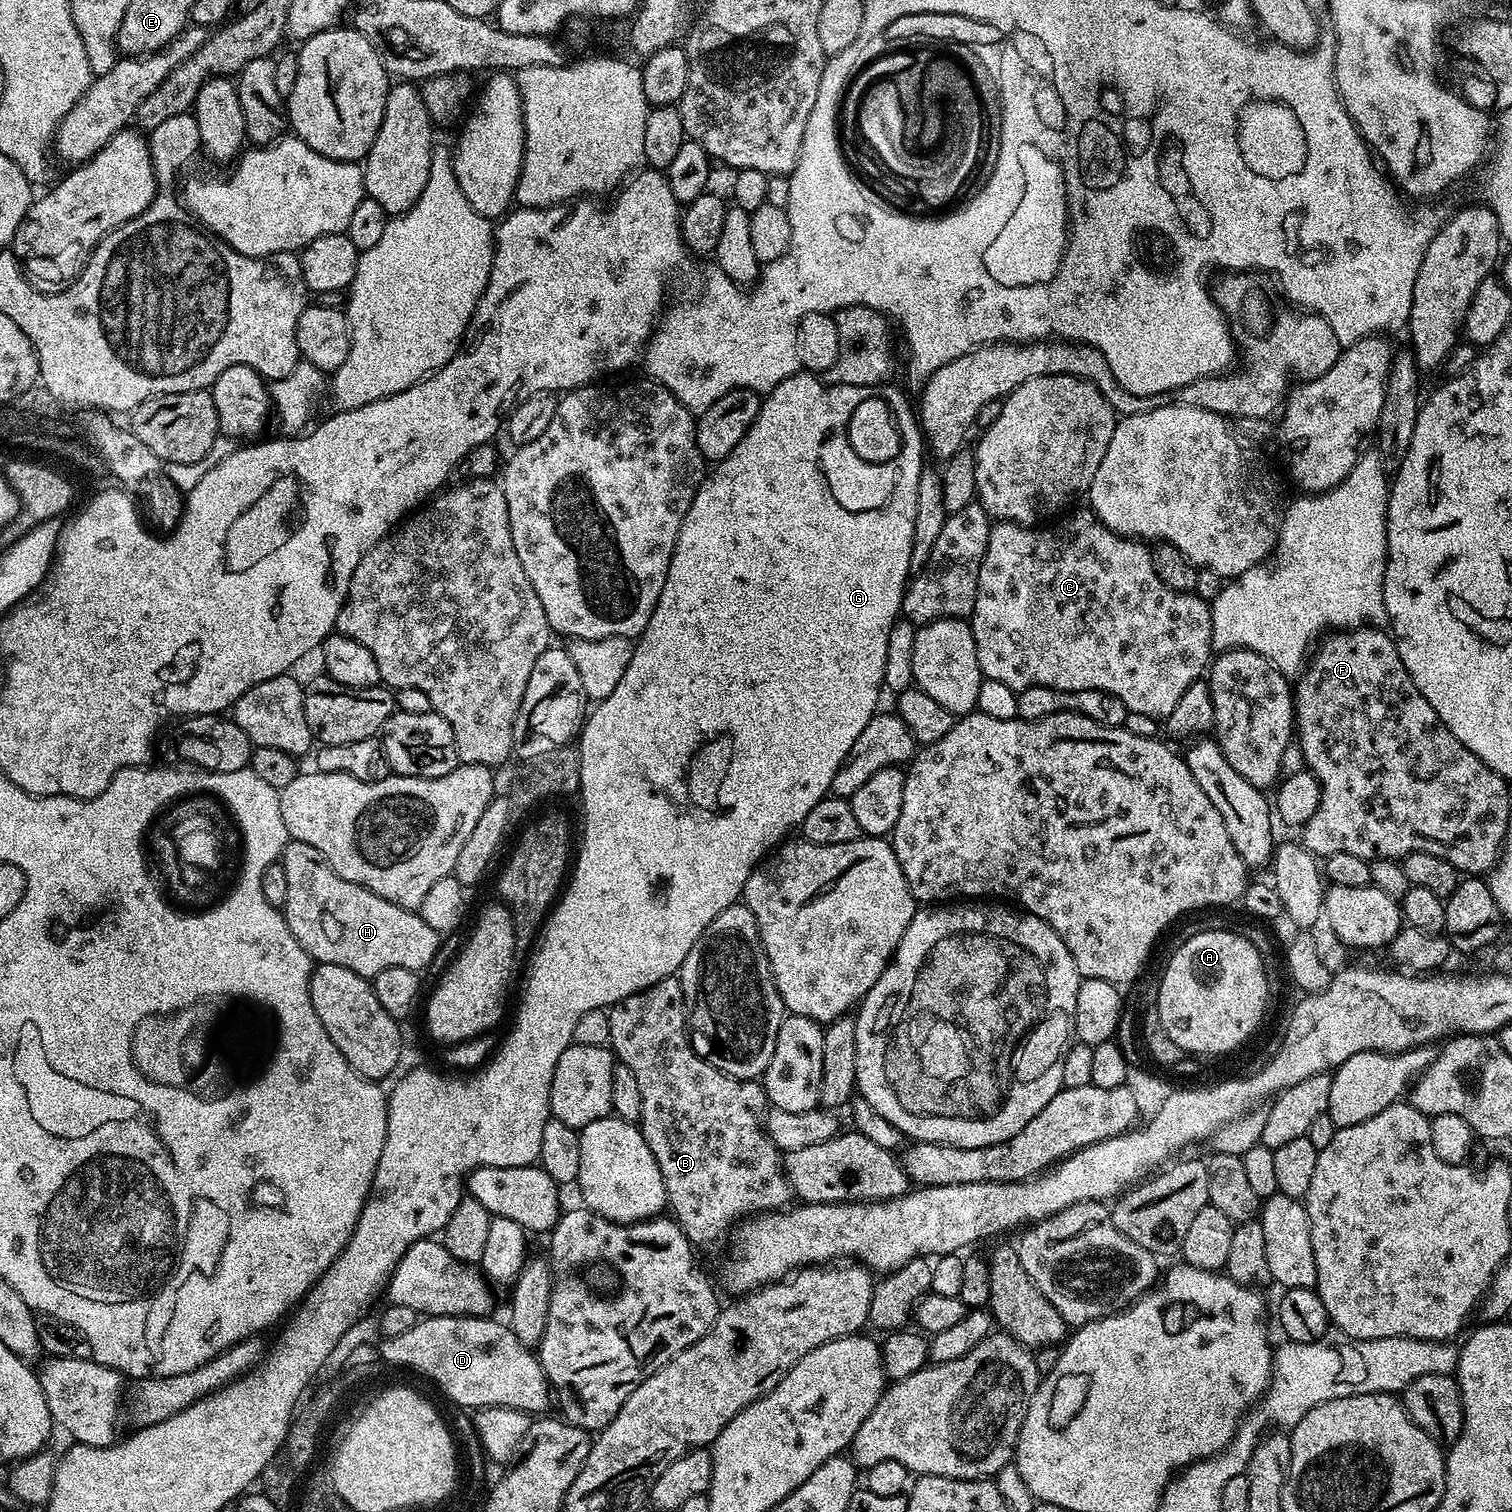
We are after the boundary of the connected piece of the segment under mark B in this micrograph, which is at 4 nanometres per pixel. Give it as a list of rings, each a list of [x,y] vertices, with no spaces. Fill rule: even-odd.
[[[667,976],[654,986],[646,986],[646,990],[638,990],[630,994],[630,998],[622,998],[617,1004],[613,1004],[607,1009],[610,1018],[610,1045],[615,1059],[624,1064],[634,1074],[634,1079],[638,1082],[638,1091],[642,1093],[642,1110],[638,1127],[642,1138],[646,1138],[646,1146],[650,1146],[650,1154],[658,1162],[658,1170],[662,1170],[662,1182],[666,1182],[666,1194],[668,1195],[668,1208],[680,1229],[686,1234],[686,1238],[697,1249],[704,1248],[707,1244],[716,1244],[720,1239],[727,1237],[733,1231],[735,1225],[741,1220],[755,1216],[761,1212],[775,1212],[784,1210],[793,1203],[794,1193],[787,1176],[784,1175],[784,1161],[782,1153],[776,1147],[774,1141],[768,1136],[765,1125],[762,1121],[766,1116],[766,1105],[768,1095],[764,1092],[763,1083],[756,1080],[739,1080],[736,1076],[726,1074],[710,1062],[703,1060],[692,1048],[692,1042],[688,1034],[688,1013],[684,1007],[684,991],[676,976]]]

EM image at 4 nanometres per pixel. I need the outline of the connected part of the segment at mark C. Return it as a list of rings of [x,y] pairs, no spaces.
[[[1091,510],[1083,511],[1069,511],[1067,513],[1069,516],[1061,524],[1052,524],[1041,532],[1035,532],[1037,530],[1035,527],[1011,522],[992,524],[986,554],[978,570],[978,594],[974,598],[974,610],[970,617],[980,675],[985,680],[1006,682],[1006,686],[1010,686],[1017,694],[1030,686],[1046,686],[1063,692],[1102,690],[1114,694],[1114,698],[1122,698],[1129,712],[1146,714],[1155,720],[1166,718],[1174,710],[1174,706],[1178,706],[1178,698],[1182,698],[1182,694],[1186,694],[1190,685],[1205,675],[1213,659],[1214,649],[1210,630],[1212,609],[1209,601],[1190,592],[1170,590],[1170,586],[1166,586],[1166,582],[1158,578],[1158,570],[1154,570],[1152,553],[1147,543],[1136,538],[1120,536],[1107,528]]]

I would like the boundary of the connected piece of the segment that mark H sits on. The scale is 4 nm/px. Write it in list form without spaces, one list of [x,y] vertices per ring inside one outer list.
[[[289,839],[278,863],[286,870],[288,883],[282,909],[284,921],[316,964],[346,966],[354,974],[371,978],[391,968],[409,968],[419,973],[435,958],[441,933],[430,930],[413,909],[386,902],[386,898],[346,882],[314,846]]]

